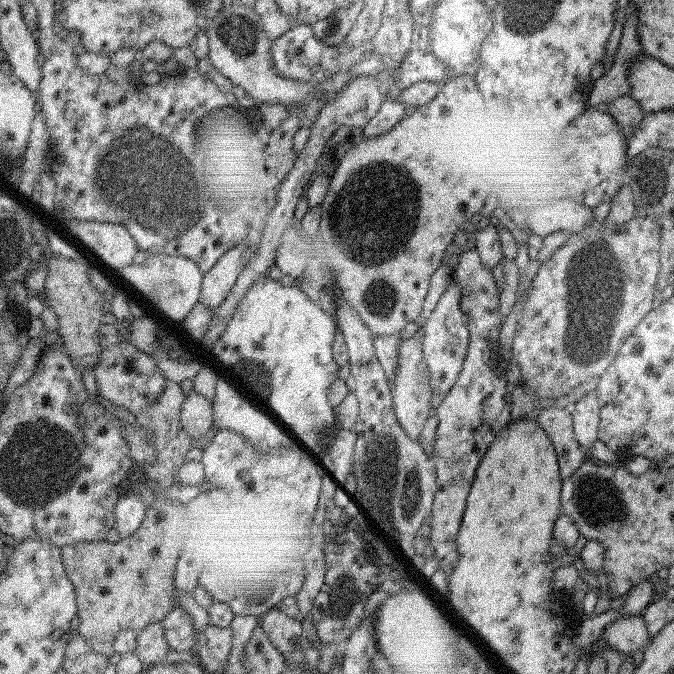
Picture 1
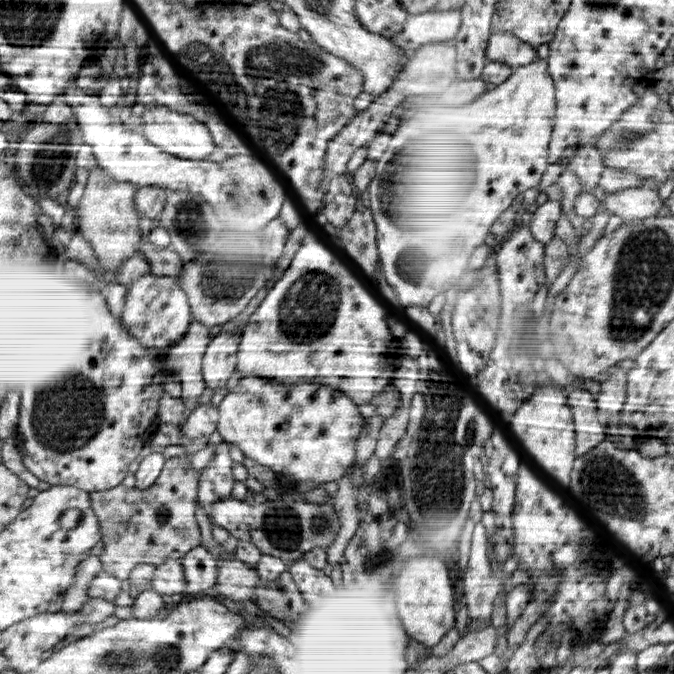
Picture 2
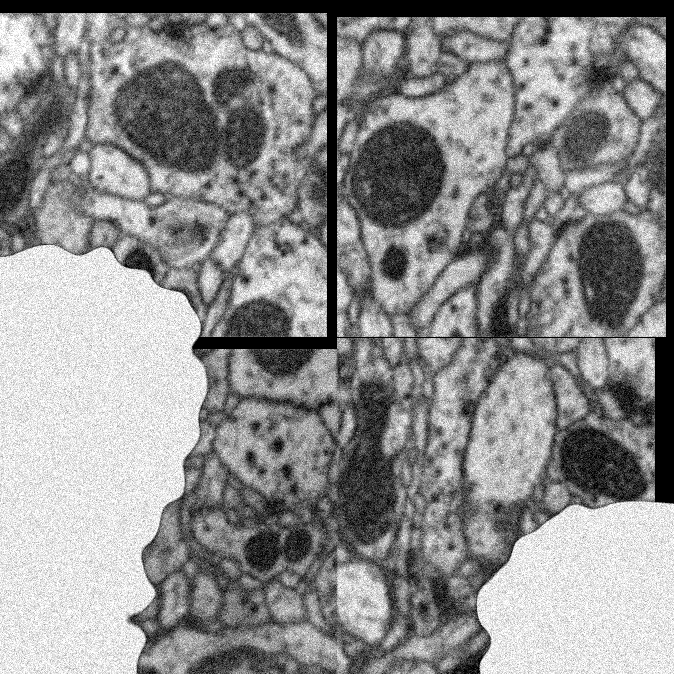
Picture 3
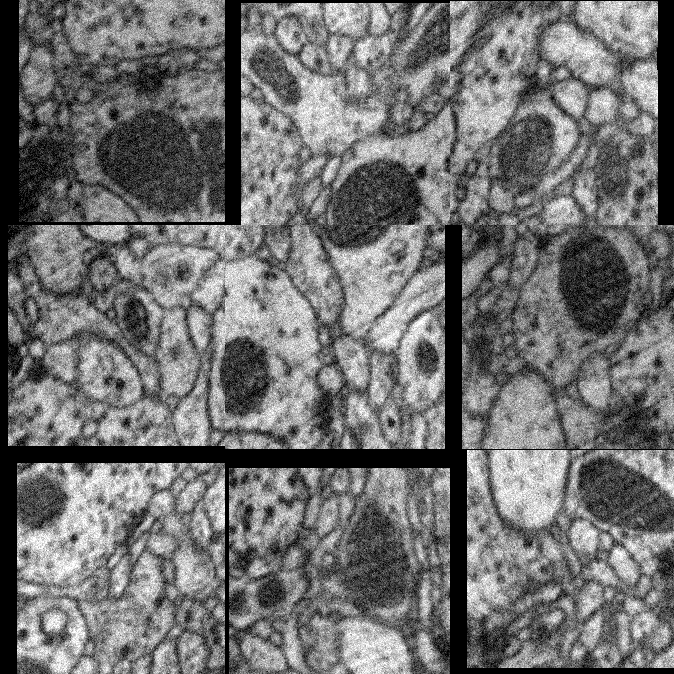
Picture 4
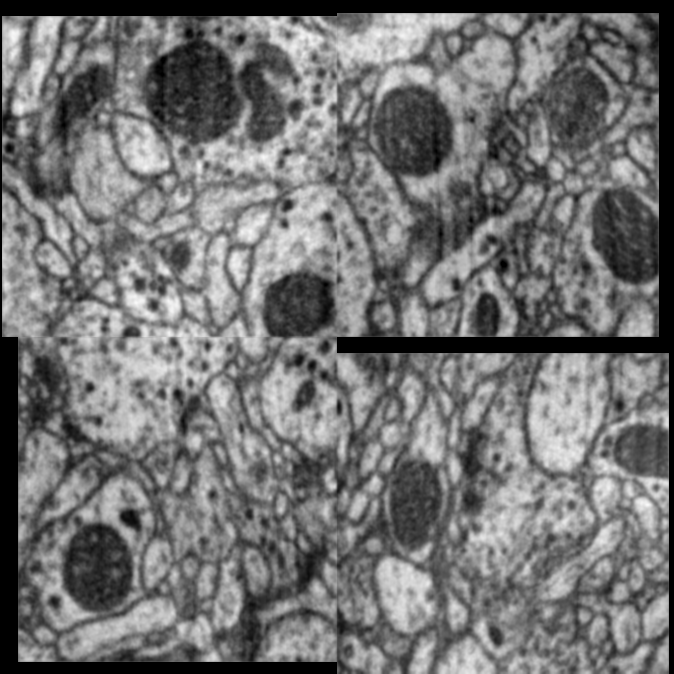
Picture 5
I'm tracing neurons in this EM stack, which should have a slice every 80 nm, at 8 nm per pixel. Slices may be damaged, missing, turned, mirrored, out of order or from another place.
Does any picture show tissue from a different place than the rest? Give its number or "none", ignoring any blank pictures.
none

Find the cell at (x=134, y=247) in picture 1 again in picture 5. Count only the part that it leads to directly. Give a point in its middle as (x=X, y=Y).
(x=146, y=151)

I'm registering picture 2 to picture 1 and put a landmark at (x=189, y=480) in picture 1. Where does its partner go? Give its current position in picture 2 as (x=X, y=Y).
(x=205, y=427)

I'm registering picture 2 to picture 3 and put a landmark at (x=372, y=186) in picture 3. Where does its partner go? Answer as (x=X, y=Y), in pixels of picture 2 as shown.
(x=393, y=188)

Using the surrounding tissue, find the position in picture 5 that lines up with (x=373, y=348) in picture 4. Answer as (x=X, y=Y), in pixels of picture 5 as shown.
(x=439, y=291)

